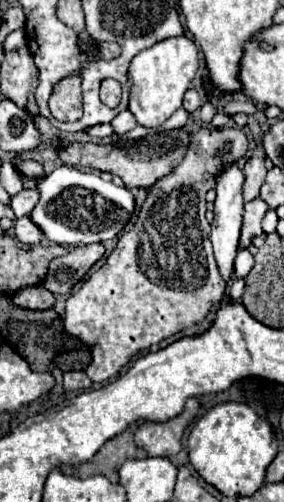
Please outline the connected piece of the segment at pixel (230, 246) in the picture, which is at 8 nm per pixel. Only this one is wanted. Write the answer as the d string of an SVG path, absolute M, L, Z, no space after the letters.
M231 165L227 171L223 171L217 177L217 199L215 199L215 219L211 223L211 243L215 251L215 261L219 265L219 273L229 283L233 279L233 261L239 251L239 235L241 235L241 223L243 223L243 171L237 165Z

